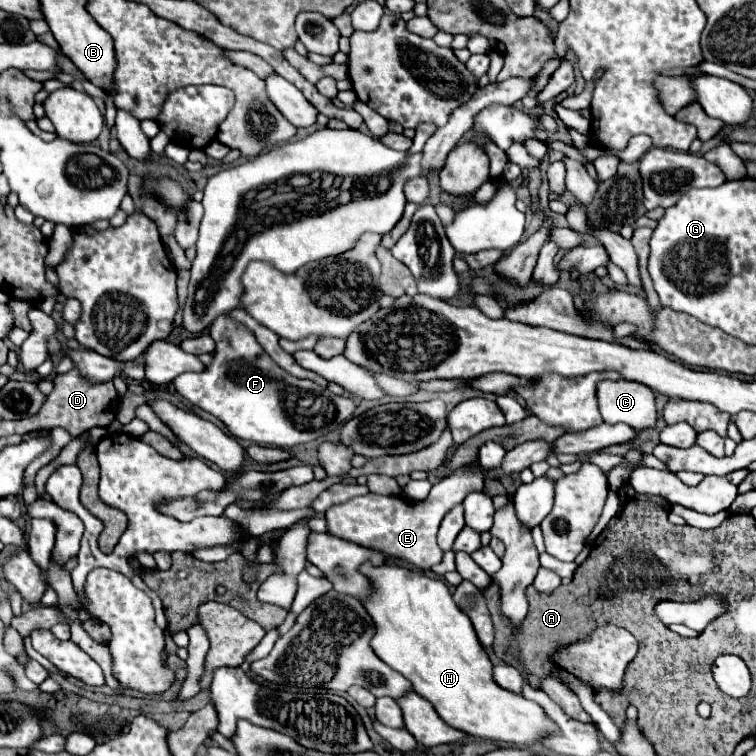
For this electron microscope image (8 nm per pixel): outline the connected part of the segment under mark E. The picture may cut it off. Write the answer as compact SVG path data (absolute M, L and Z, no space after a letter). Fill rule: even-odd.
M464 465L456 469L450 477L440 479L432 485L424 501L404 499L400 495L376 495L368 493L326 511L328 533L356 545L364 545L384 553L388 559L404 561L420 571L426 571L442 561L442 551L436 543L436 533L444 515L458 503L464 501L464 495L484 489L484 475L474 465Z

